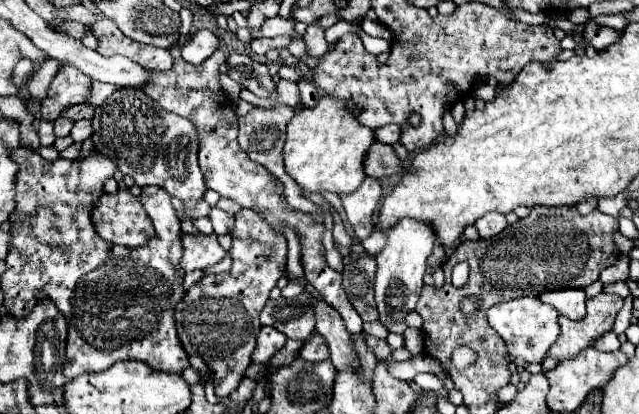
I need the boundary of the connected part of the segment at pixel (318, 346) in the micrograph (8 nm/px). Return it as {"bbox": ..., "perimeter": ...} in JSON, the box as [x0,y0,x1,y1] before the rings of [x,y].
{"bbox":[298,335,328,363],"perimeter":[[[312,335],[302,347],[298,357],[302,357],[304,361],[312,361],[312,363],[324,361],[328,359],[328,347],[324,347],[324,339],[320,339],[320,335]]]}

